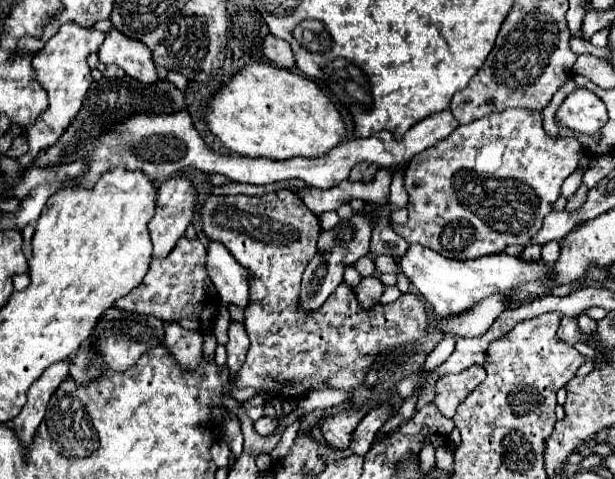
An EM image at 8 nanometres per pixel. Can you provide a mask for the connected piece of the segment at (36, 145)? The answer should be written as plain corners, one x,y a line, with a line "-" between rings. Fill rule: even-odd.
63,23
61,29
45,43
45,47
41,49
41,55
37,55
33,59
35,77
43,85
43,89
47,89
49,107
33,125
27,127
29,151
23,157
19,157
21,165
29,167
31,161
35,159
35,155
39,153
39,149
53,145
63,135
63,131
69,127
71,119
77,115
77,111
85,99
85,93
87,93
89,85
93,83
91,69
87,65
87,57
91,55
91,51
99,49
99,45
103,43
103,37
105,35
101,31
85,29
77,23

